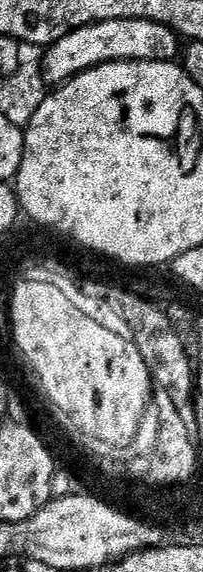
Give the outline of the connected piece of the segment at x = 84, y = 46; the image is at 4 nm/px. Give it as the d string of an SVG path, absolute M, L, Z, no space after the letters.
M111 19L100 21L94 25L84 25L81 29L72 29L63 39L44 50L41 59L41 78L46 86L56 87L70 81L75 75L93 69L97 65L106 65L108 61L171 61L179 57L179 38L173 30L163 23L155 23L147 19Z

